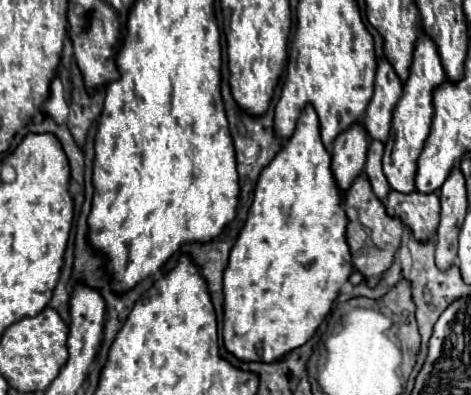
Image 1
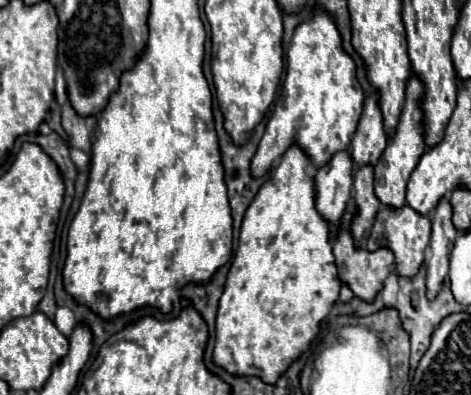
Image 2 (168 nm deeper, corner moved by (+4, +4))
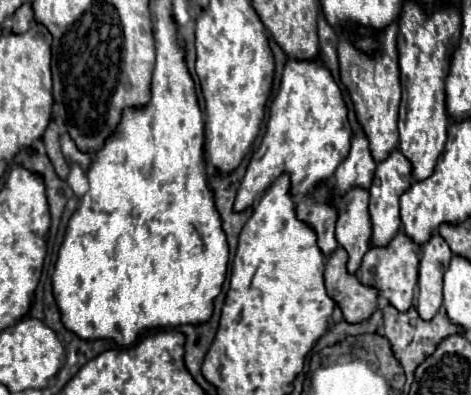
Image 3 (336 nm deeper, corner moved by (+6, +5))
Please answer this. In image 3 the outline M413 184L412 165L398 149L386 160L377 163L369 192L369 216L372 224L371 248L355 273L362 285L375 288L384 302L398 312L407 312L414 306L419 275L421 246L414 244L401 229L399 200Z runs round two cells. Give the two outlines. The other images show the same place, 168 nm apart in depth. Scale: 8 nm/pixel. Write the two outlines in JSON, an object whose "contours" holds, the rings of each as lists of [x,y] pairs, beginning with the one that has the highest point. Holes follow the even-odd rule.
{"contours":[[[[394,149],[386,160],[377,163],[369,192],[369,216],[372,224],[371,246],[382,248],[390,244],[401,229],[399,200],[413,184],[412,165],[398,149]]],[[[403,229],[397,232],[390,244],[382,248],[371,246],[355,273],[362,285],[375,288],[384,302],[390,303],[398,312],[407,312],[414,306],[419,275],[421,246],[406,237]]]]}

